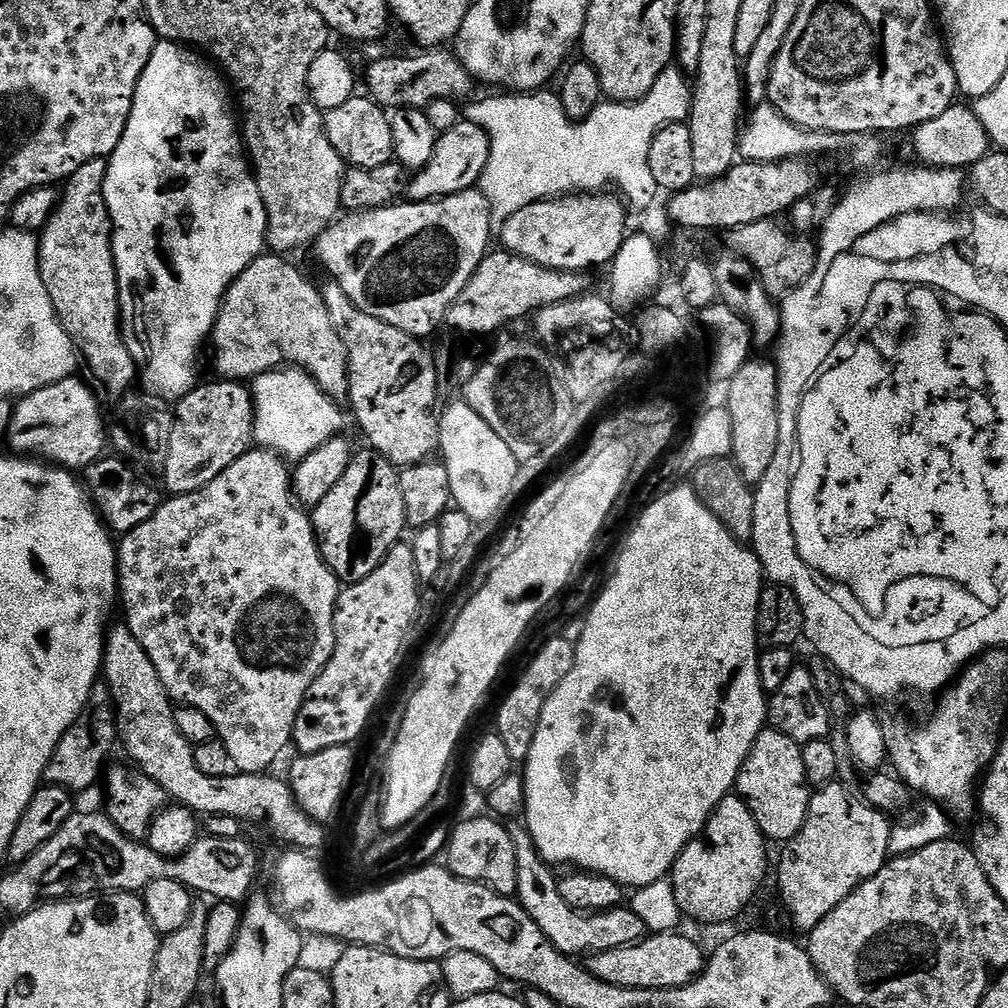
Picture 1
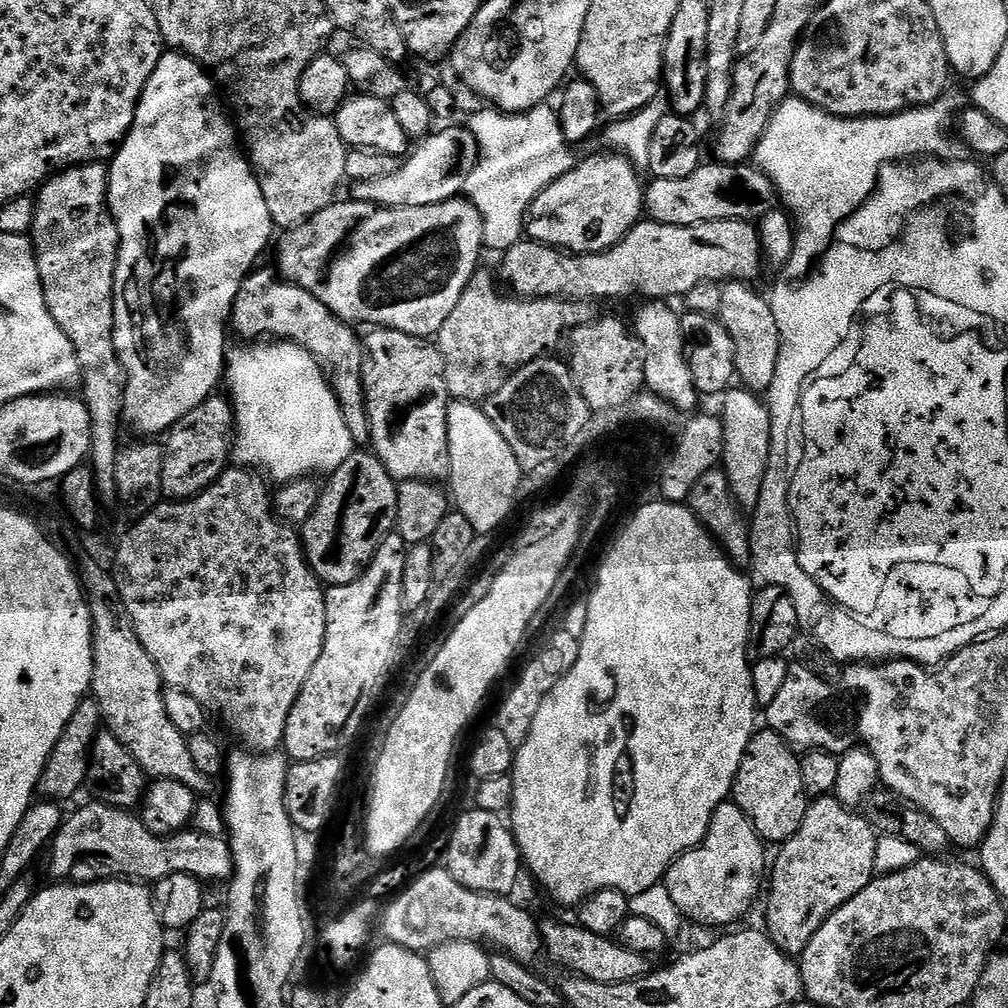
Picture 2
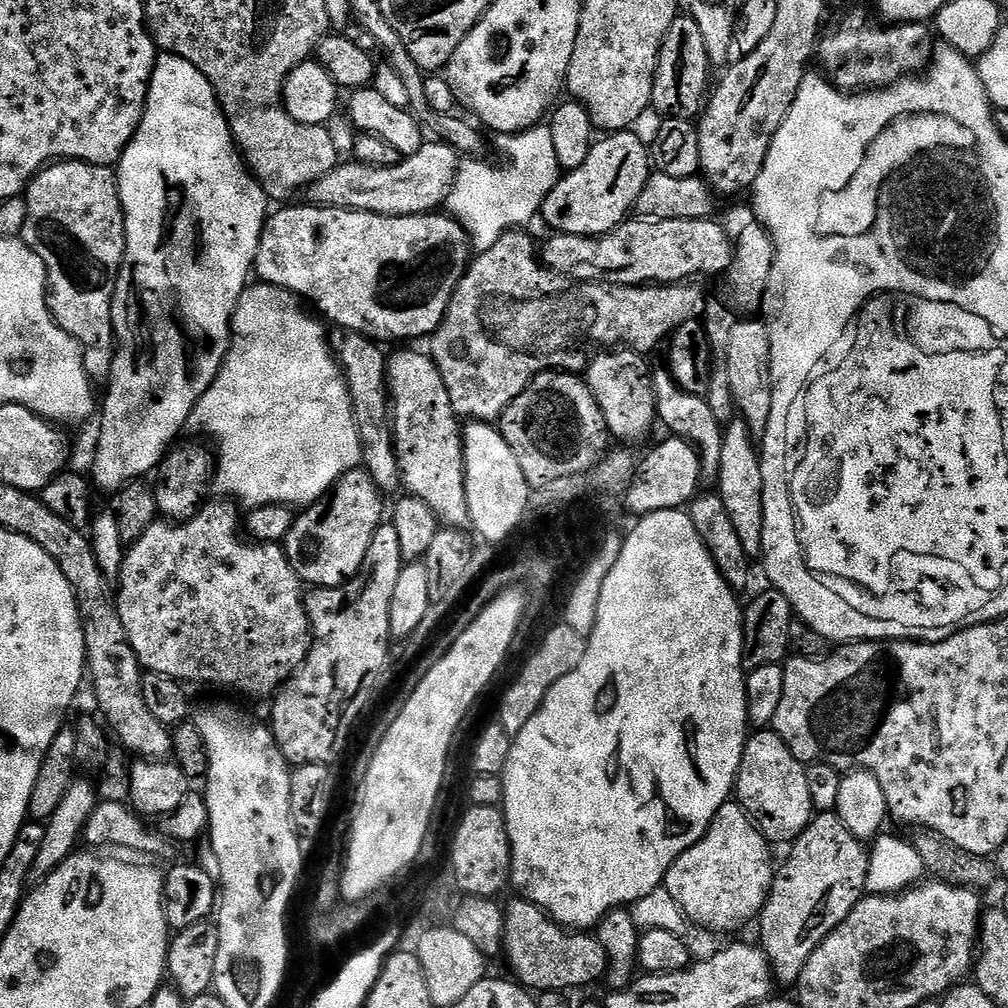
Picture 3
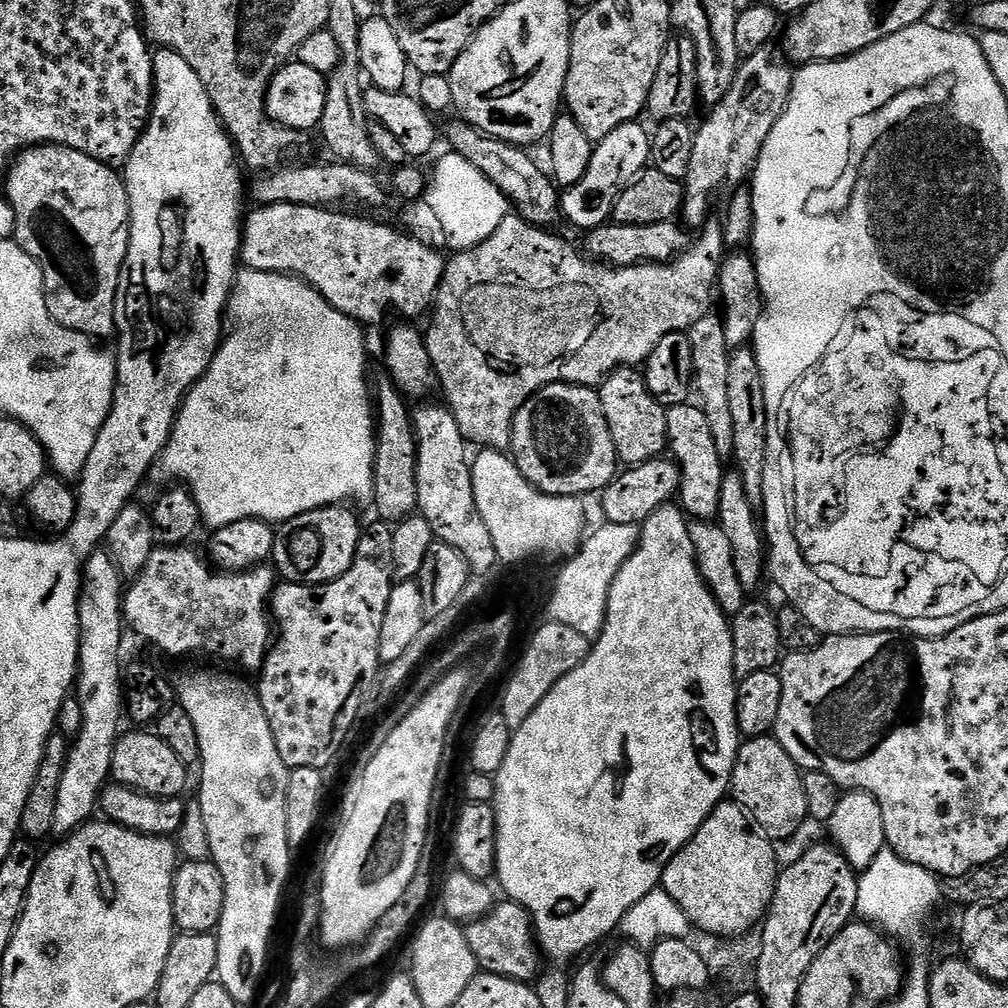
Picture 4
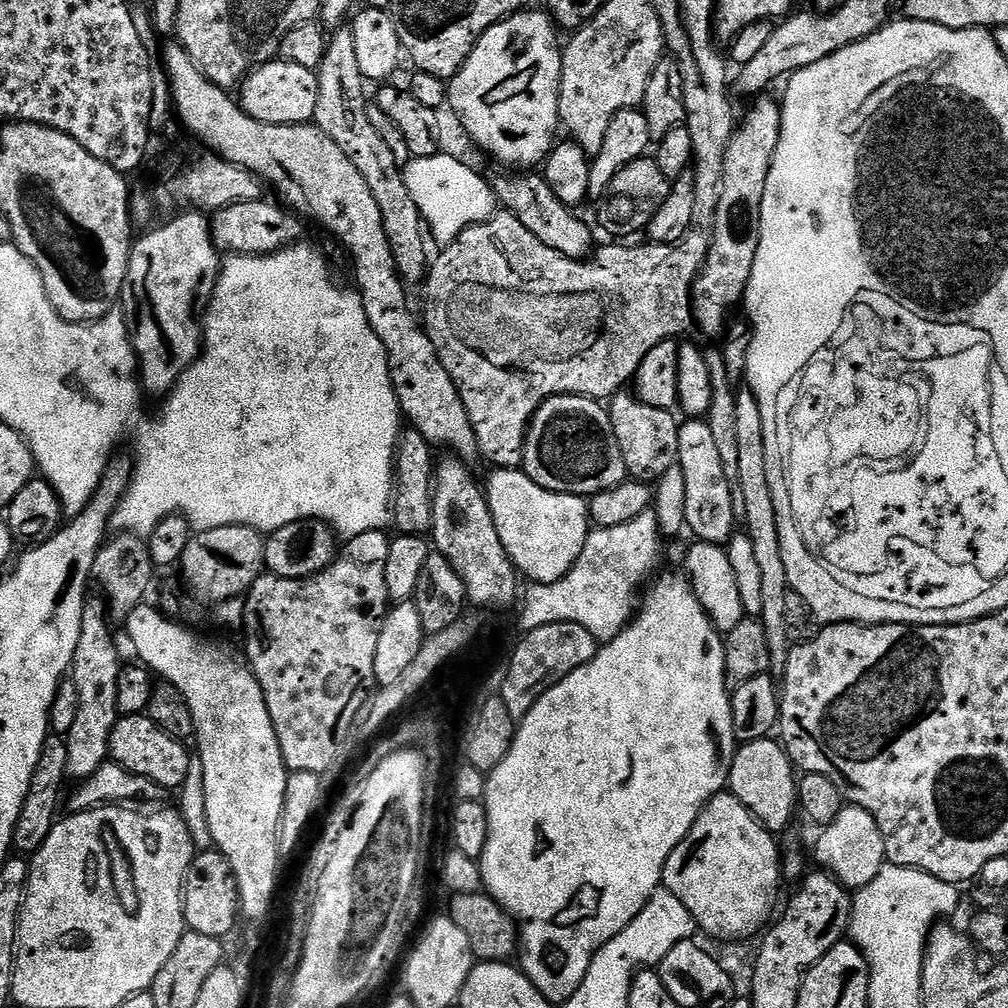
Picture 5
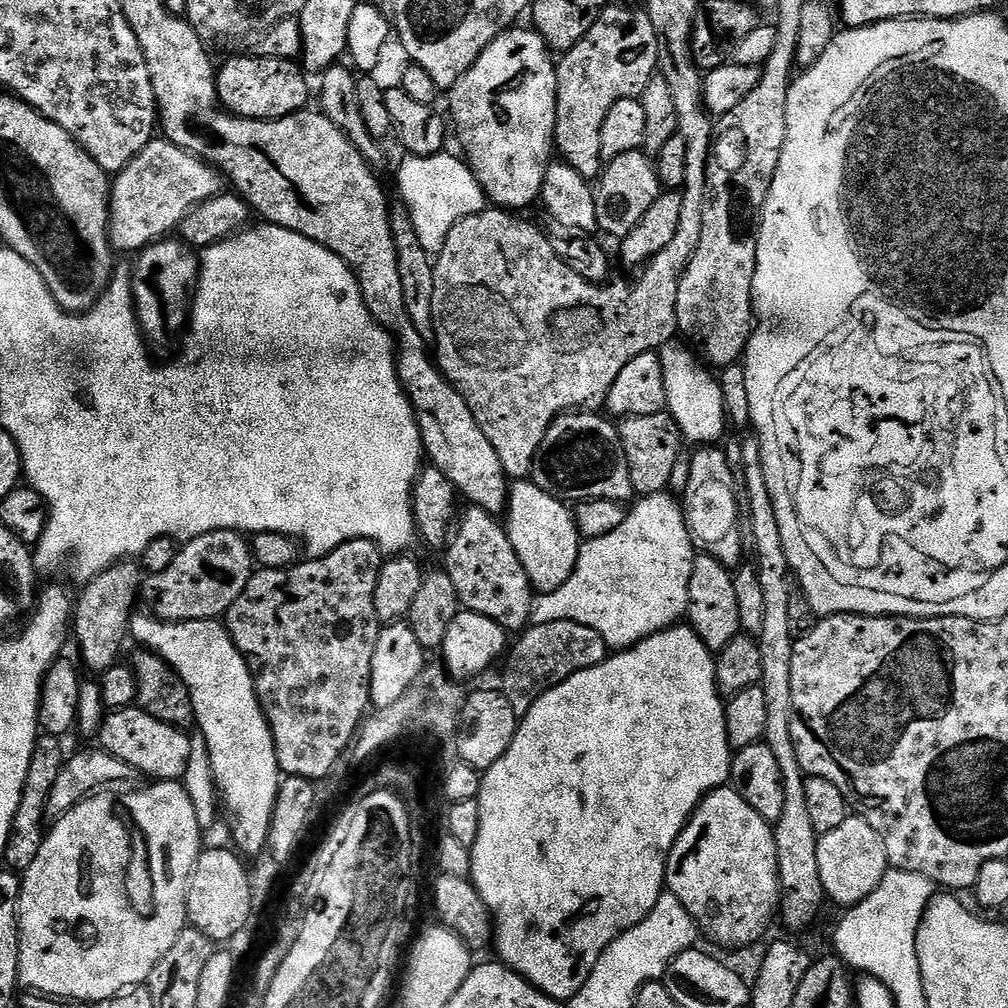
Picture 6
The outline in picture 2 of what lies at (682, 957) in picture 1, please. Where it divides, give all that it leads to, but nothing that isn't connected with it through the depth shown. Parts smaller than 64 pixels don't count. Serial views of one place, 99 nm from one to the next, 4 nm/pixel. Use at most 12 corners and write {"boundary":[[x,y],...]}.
{"boundary":[[541,919],[543,951],[590,982],[634,982],[649,957],[579,923]]}

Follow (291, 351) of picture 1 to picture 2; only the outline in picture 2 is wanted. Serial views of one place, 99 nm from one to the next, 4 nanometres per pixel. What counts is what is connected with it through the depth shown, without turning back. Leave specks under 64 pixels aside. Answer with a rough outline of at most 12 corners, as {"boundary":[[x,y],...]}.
{"boundary":[[249,272],[231,331],[305,348],[367,445],[363,339],[310,290]]}

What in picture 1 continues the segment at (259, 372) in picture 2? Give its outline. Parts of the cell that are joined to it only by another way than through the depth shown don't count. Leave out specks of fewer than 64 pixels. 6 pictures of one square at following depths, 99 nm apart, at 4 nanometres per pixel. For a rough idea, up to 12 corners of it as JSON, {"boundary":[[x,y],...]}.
{"boundary":[[299,368],[257,376],[259,447],[299,462],[341,435],[341,405]]}

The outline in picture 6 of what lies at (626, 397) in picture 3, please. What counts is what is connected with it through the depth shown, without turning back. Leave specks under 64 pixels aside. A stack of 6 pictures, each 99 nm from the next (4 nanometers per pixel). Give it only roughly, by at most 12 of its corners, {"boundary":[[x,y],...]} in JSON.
{"boundary":[[667,411],[618,424],[637,497],[665,491],[682,439]]}

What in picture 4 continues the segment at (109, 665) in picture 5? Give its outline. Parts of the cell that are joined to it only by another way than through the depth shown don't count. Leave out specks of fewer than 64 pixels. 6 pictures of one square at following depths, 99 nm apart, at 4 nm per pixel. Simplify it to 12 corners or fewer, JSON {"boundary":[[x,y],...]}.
{"boundary":[[107,550],[82,569],[82,730],[53,833],[93,819],[125,715],[125,577]]}

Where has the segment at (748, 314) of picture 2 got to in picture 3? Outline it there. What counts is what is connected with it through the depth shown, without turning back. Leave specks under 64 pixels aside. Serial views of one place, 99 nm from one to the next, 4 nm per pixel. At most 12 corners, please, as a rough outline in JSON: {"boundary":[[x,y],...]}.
{"boundary":[[735,321],[726,367],[735,411],[753,437],[770,422],[768,326]]}

